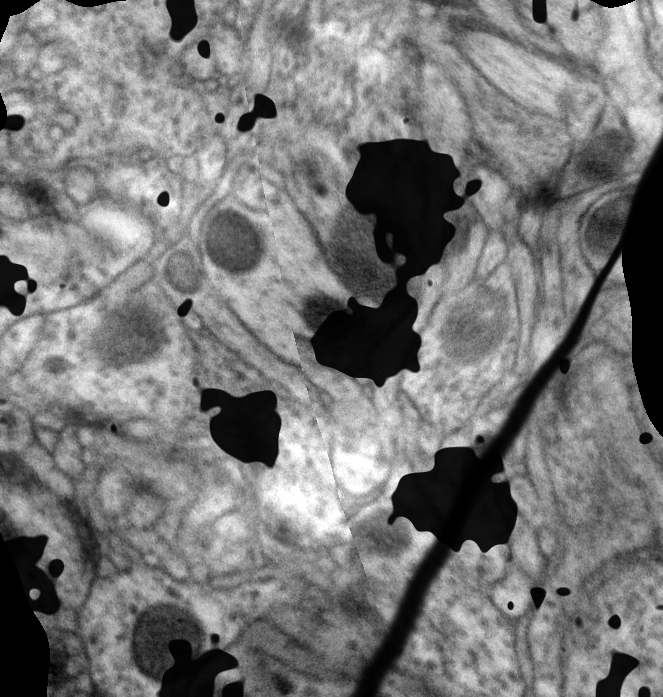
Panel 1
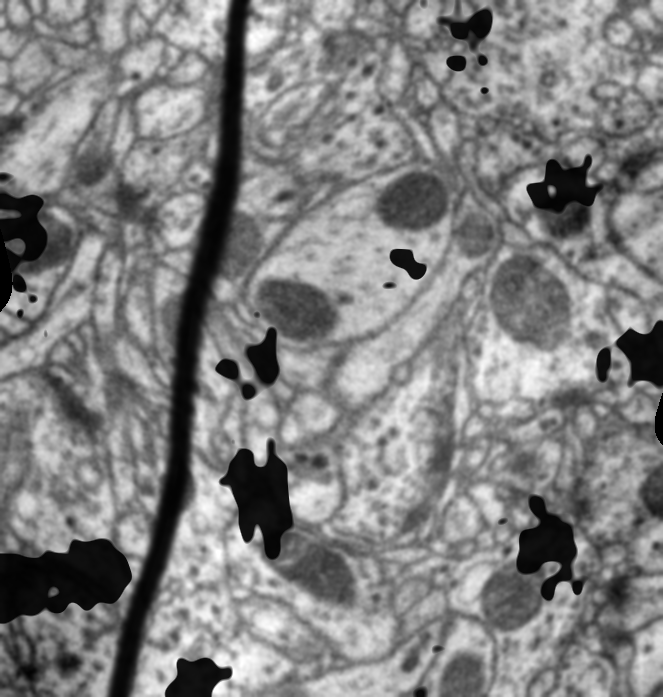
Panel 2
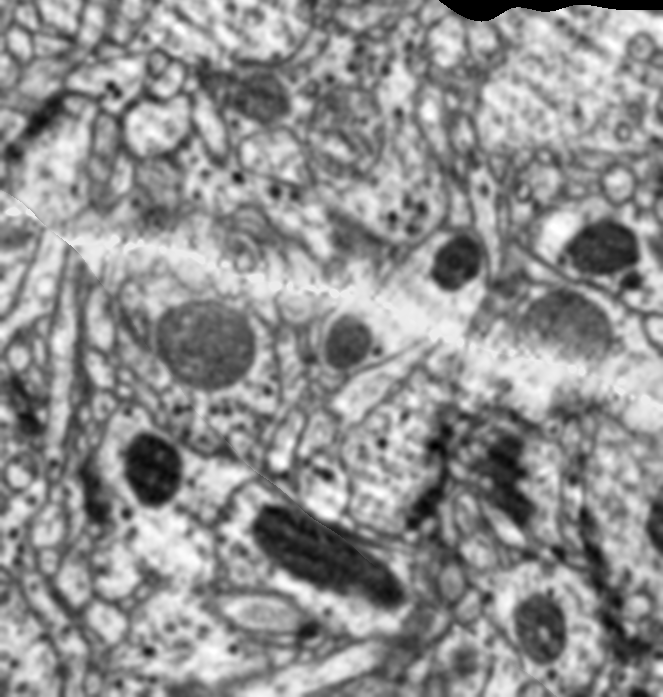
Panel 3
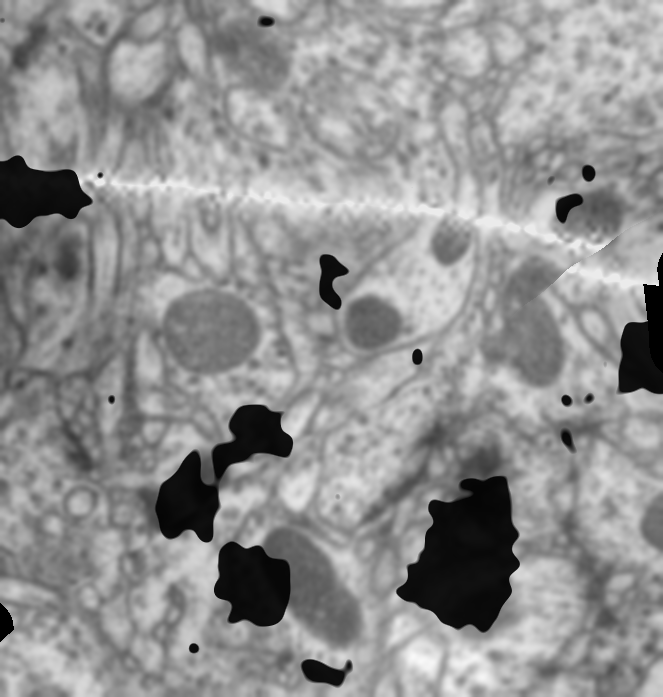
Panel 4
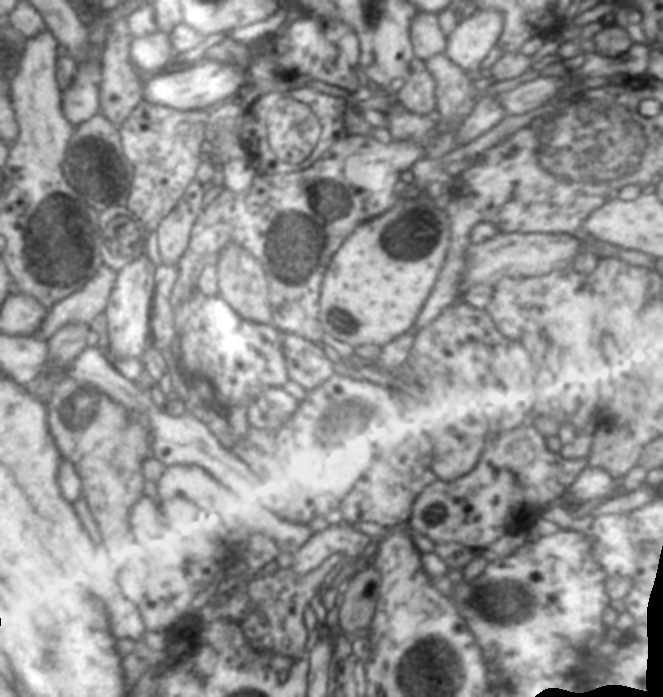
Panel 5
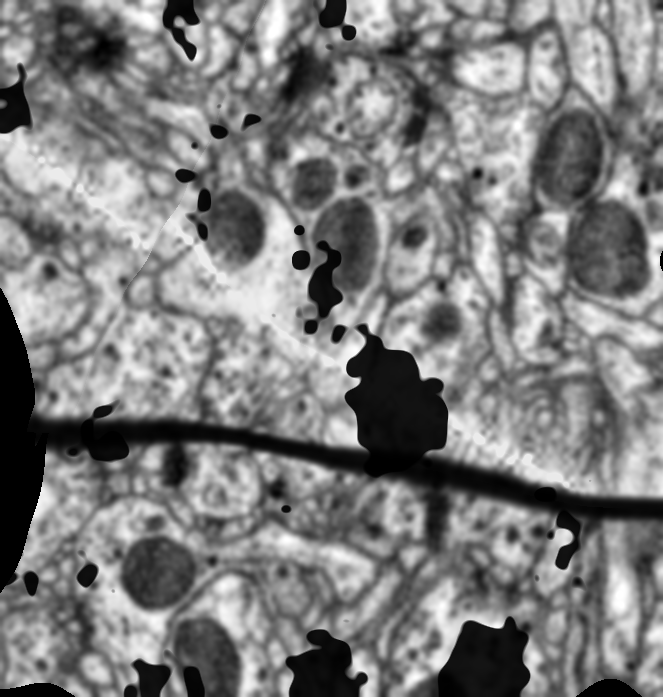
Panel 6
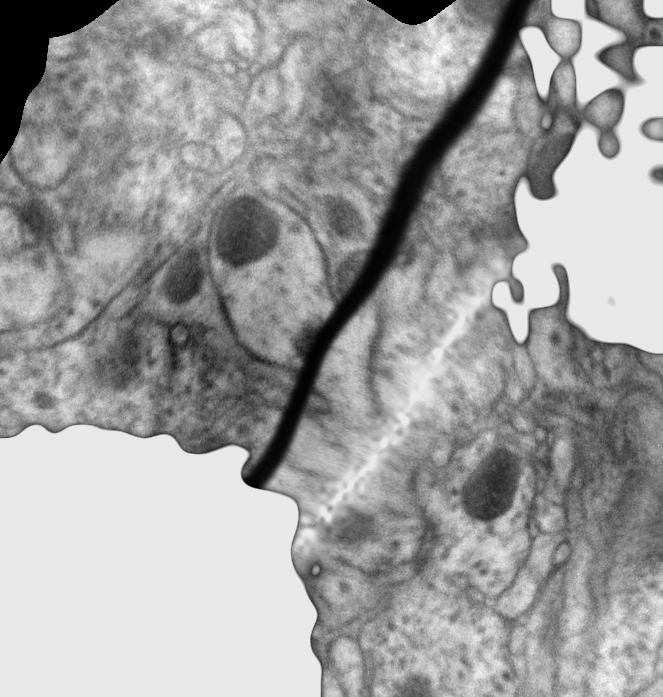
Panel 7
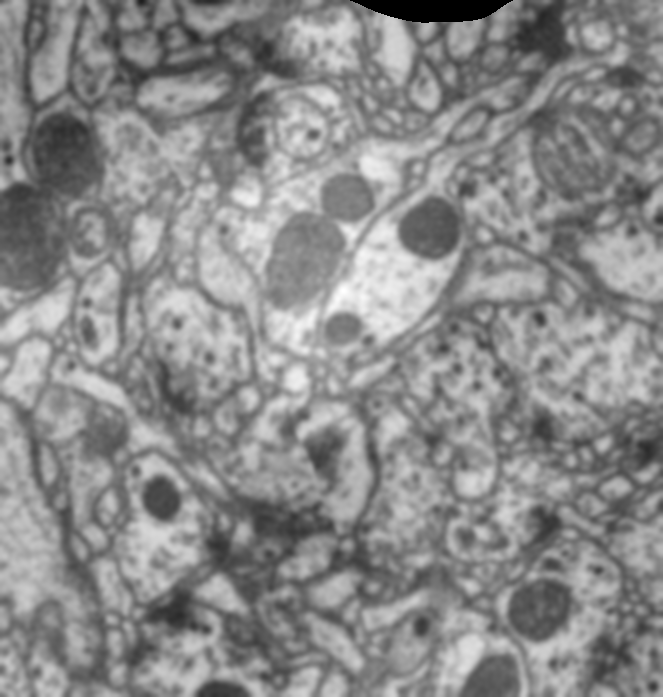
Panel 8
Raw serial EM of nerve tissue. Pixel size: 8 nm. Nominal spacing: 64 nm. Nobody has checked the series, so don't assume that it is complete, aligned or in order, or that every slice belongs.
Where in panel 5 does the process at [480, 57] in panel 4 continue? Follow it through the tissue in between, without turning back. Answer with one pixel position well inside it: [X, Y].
[467, 45]

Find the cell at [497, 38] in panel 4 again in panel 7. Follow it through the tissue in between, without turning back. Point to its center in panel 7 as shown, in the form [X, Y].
[214, 43]

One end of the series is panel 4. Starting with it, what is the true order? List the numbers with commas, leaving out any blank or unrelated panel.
4, 3, 2, 1, 7, 6, 8, 5

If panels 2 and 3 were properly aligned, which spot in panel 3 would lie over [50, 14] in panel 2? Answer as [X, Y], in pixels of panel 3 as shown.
[49, 34]

